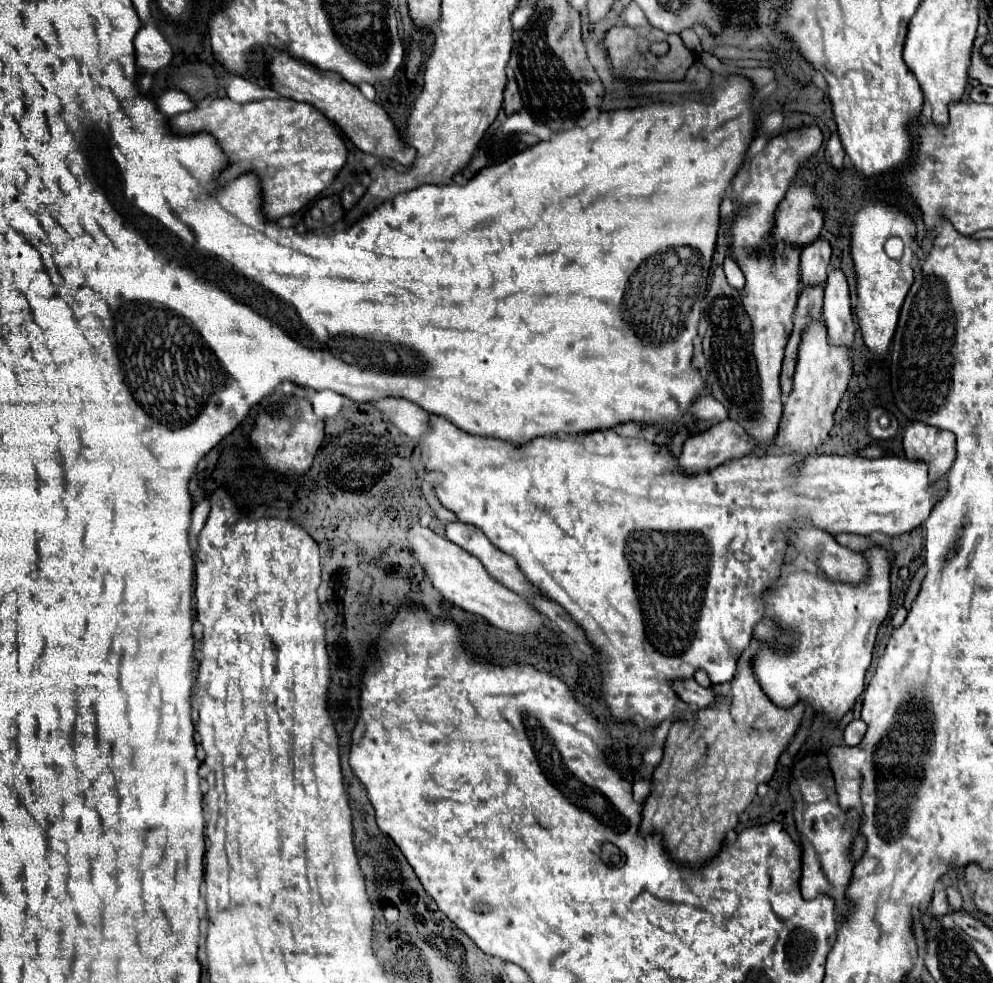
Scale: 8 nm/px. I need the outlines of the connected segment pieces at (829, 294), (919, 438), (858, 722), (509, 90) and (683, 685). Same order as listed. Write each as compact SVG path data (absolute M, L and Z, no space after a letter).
M840 269L830 271L824 287L826 289L824 289L822 317L828 331L828 341L832 341L832 345L840 345L854 351L856 325L852 317L850 293L848 293L848 283L844 273Z
M914 421L904 433L904 455L928 465L928 479L940 481L956 457L956 437L950 431Z
M854 719L844 729L844 741L846 745L858 745L866 733L866 723L862 719Z
M510 79L506 85L506 91L504 91L504 111L506 111L506 115L514 115L520 109L522 109L522 99L518 93L518 85L514 79Z
M676 679L676 681L672 681L672 689L684 703L708 707L714 701L714 693L710 689L700 687L694 679Z

